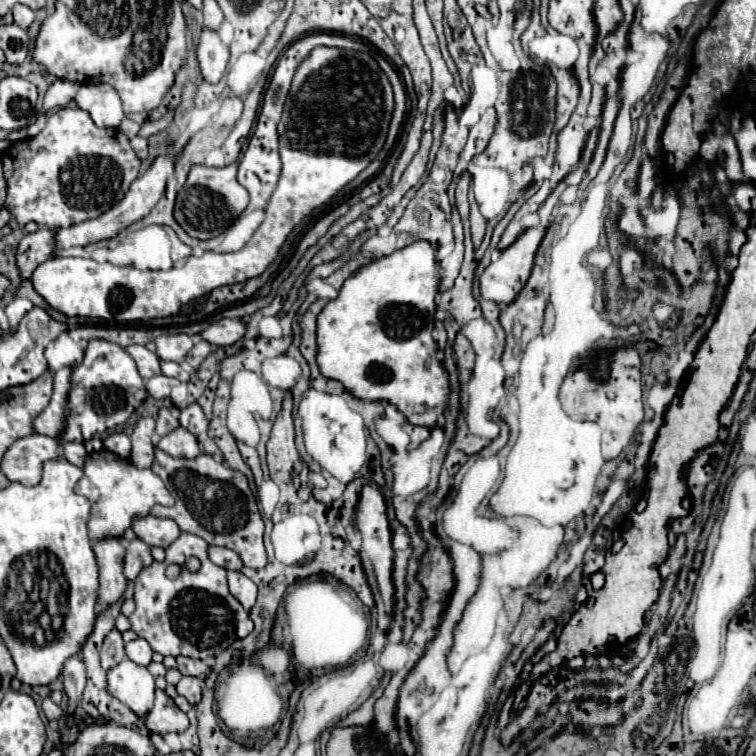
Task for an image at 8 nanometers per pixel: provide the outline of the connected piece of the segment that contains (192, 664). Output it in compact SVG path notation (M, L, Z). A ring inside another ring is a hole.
M177 657L177 669L181 671L181 675L193 675L193 677L201 677L209 673L209 667L201 661L201 659L191 659L191 657Z

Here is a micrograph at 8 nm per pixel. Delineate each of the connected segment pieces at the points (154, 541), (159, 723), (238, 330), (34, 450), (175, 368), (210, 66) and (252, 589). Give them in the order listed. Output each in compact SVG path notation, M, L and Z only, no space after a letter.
M153 515L133 519L131 527L141 541L145 541L151 547L157 545L157 547L163 547L163 549L167 549L181 533L173 519L159 519L159 517L153 517Z
M155 689L155 705L143 717L143 723L145 723L145 727L149 727L149 731L159 733L159 735L165 735L165 733L171 733L171 731L181 733L189 727L187 715L161 689Z
M219 319L201 333L201 339L209 341L211 345L223 347L237 343L243 335L245 335L245 323L241 319Z
M31 435L17 439L1 461L1 471L9 481L21 485L37 485L41 481L41 465L57 459L57 439L45 435Z
M161 361L161 373L167 377L175 377L179 381L187 381L191 377L179 363L173 363L173 361Z
M211 29L201 31L199 45L197 45L197 59L201 65L203 77L209 83L217 83L223 77L229 61L229 51L219 41L217 31L211 31Z
M227 571L227 577L231 595L249 611L257 599L257 585L251 579L247 579L241 571Z

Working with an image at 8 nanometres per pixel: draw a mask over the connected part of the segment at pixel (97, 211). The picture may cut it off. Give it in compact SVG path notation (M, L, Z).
M63 107L49 115L47 125L39 135L15 141L3 153L3 175L7 181L5 207L19 225L35 221L37 225L55 229L71 227L105 213L117 201L121 201L129 185L137 179L139 165L141 159L131 149L127 135L123 135L119 129L97 127L89 113L83 109Z

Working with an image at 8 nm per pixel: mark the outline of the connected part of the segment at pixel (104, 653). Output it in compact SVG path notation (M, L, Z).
M113 629L107 637L105 637L105 643L103 643L103 649L101 649L101 667L103 669L111 669L115 667L119 661L125 659L125 649L123 649L123 639L121 639L121 633L117 629Z

